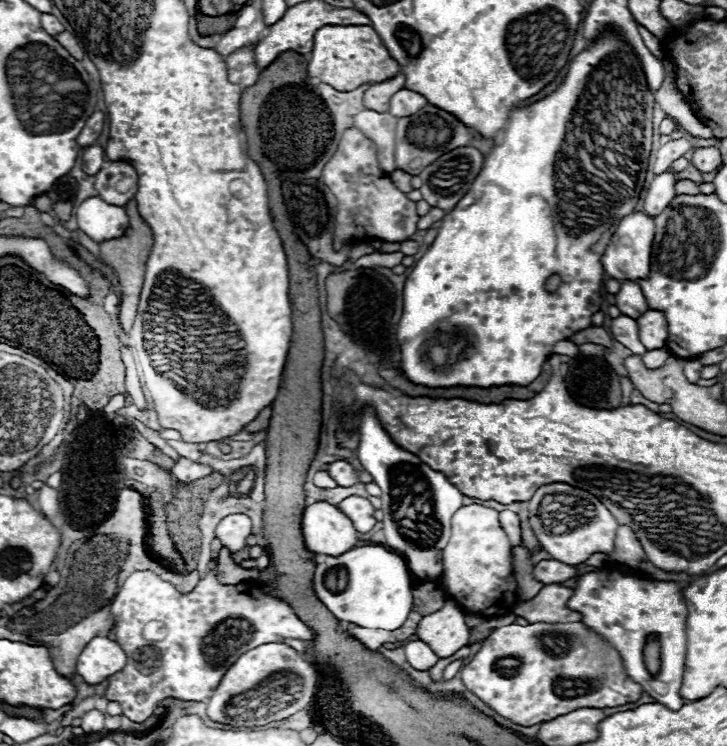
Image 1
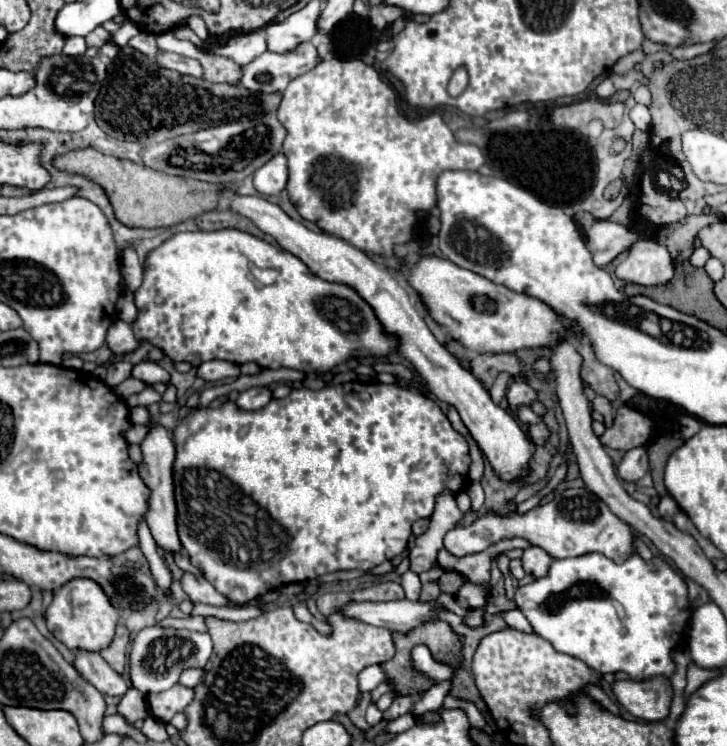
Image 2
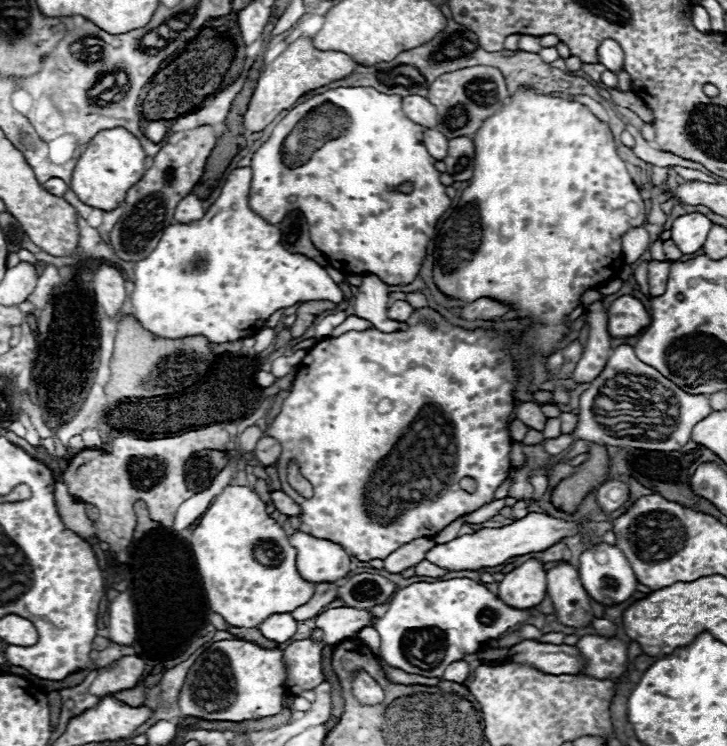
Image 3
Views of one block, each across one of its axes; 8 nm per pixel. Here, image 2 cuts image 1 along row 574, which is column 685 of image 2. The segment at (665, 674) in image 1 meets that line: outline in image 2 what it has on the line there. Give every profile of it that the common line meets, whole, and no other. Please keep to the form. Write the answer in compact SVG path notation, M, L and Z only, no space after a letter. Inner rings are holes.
M584 554L578 558L554 560L550 574L522 586L514 594L518 610L528 618L534 632L548 640L556 652L574 656L588 664L592 670L606 672L626 672L632 680L650 680L654 676L670 678L676 672L672 660L672 650L684 644L688 634L688 624L692 618L692 604L688 600L688 586L684 578L660 556L644 560L638 554L630 554L624 562L612 562L604 554ZM616 602L622 606L624 616L616 618ZM682 608L682 638L680 630L670 634L670 614Z

